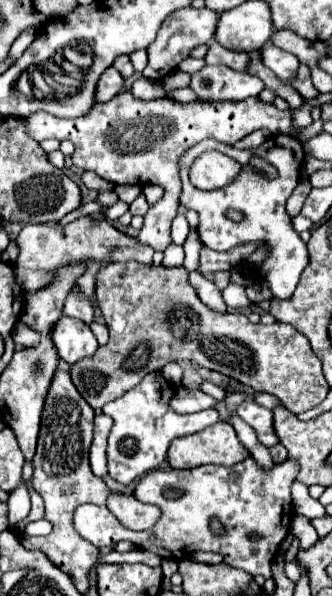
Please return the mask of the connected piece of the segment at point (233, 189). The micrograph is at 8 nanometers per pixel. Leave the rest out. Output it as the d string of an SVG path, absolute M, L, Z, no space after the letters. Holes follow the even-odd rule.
M272 135L258 149L244 149L244 151L238 151L238 149L226 145L226 143L216 143L216 141L208 139L208 141L198 143L196 147L192 147L192 151L186 151L182 161L180 161L180 177L182 177L180 203L186 209L194 209L198 213L200 223L198 223L196 229L198 229L200 241L206 247L218 249L218 251L228 251L234 245L248 243L248 241L264 241L266 245L270 245L272 247L270 257L268 257L268 261L264 261L260 265L260 273L262 273L262 277L266 277L274 297L278 297L278 299L292 297L292 293L298 285L300 273L308 265L306 243L292 229L292 221L286 213L286 199L292 195L292 191L296 189L296 185L300 181L302 161L304 161L302 143L296 137L290 137L290 135ZM212 149L232 157L234 161L244 165L244 169L232 185L228 185L220 191L200 191L200 189L192 187L192 183L188 181L188 171L190 171L190 165L194 163L196 157L200 157L203 152L212 151ZM252 155L266 157L266 161L278 169L278 177L276 179L264 179L264 177L258 177L254 171L250 171L248 169L248 159ZM230 209L238 209L244 215L244 219L242 221L228 219L226 213Z

